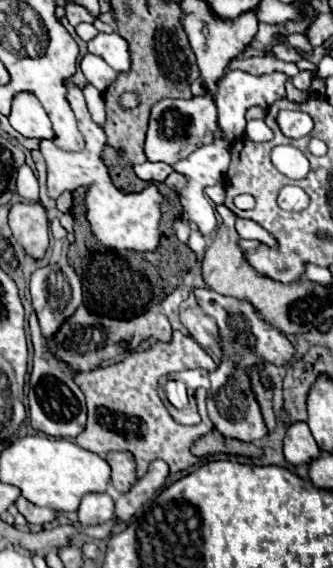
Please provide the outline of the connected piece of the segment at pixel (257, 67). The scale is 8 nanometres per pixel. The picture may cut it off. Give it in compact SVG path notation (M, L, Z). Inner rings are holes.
M274 56L238 58L238 60L232 60L232 62L230 62L230 70L242 70L242 72L248 72L248 74L254 74L254 76L262 76L262 74L276 72L276 70L280 70L280 72L288 74L290 78L298 74L296 64L288 64L288 62L276 60Z

